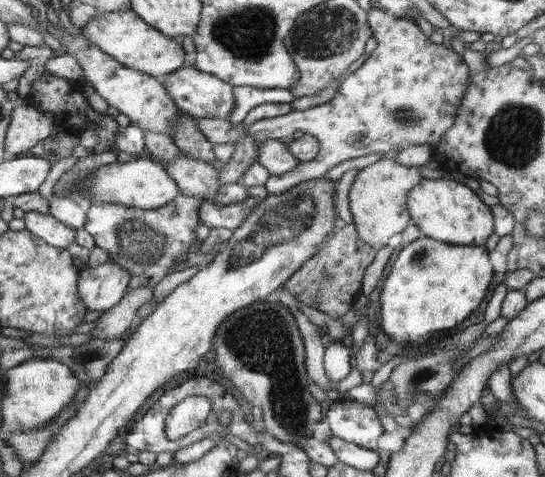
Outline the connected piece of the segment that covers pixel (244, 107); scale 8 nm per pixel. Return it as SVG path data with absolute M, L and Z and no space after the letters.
M248 86L234 87L234 94L237 98L236 109L228 118L232 125L239 126L247 118L247 115L267 103L289 103L291 104L296 98L290 89L260 89Z

